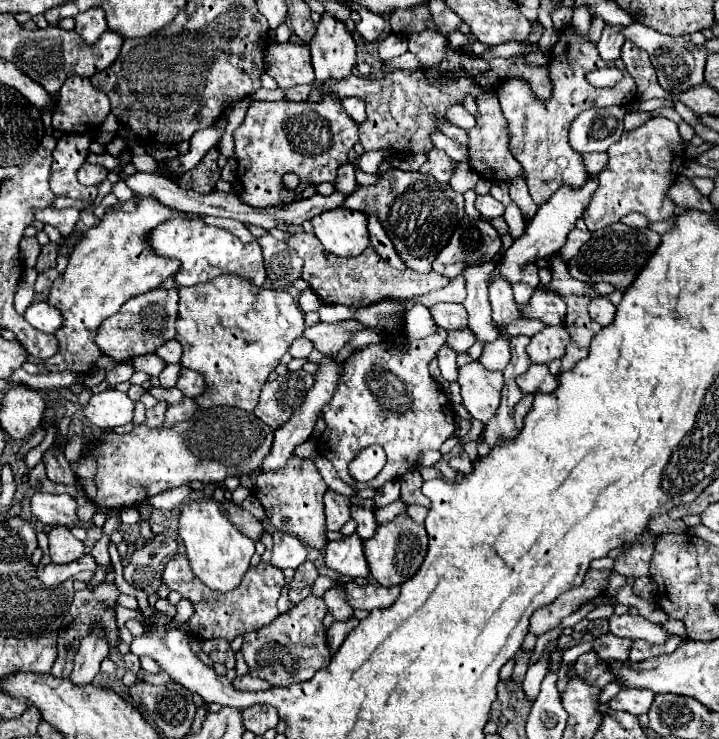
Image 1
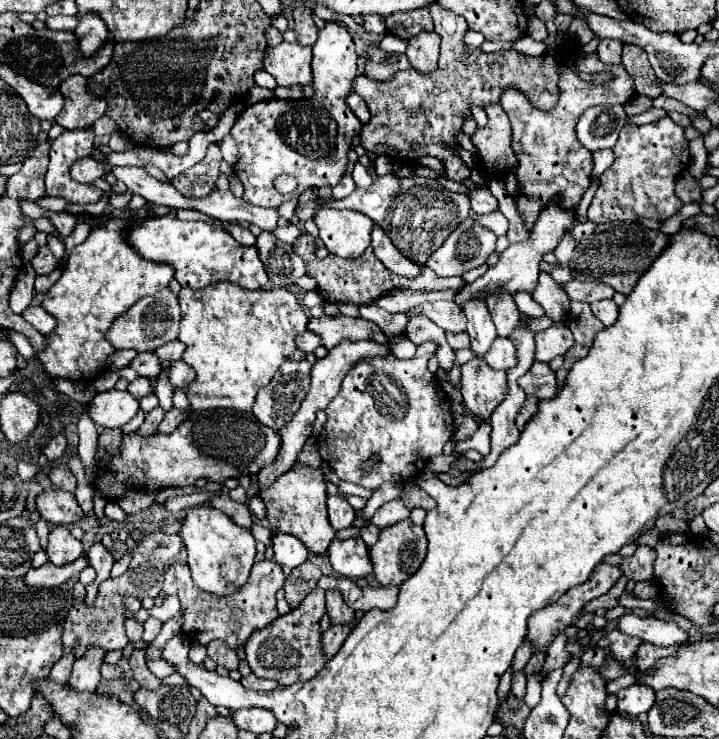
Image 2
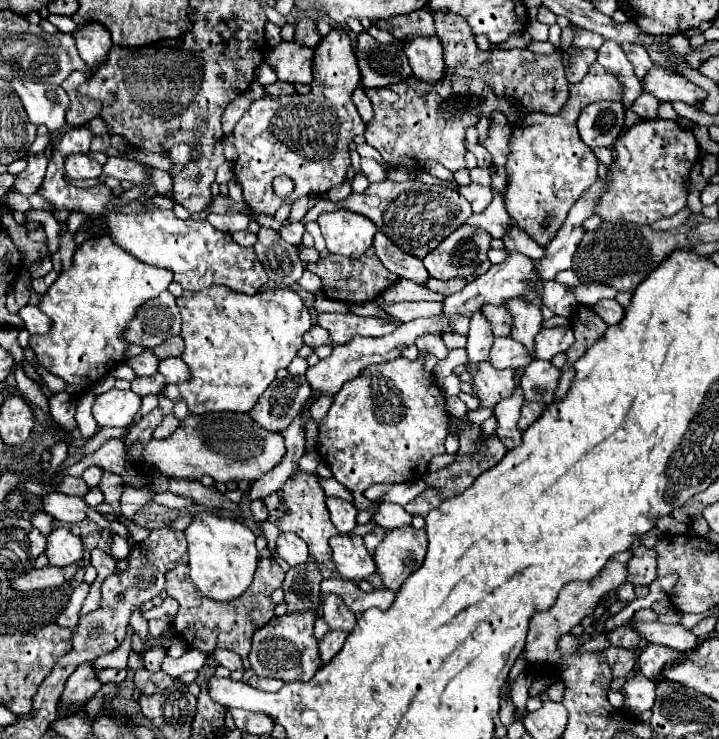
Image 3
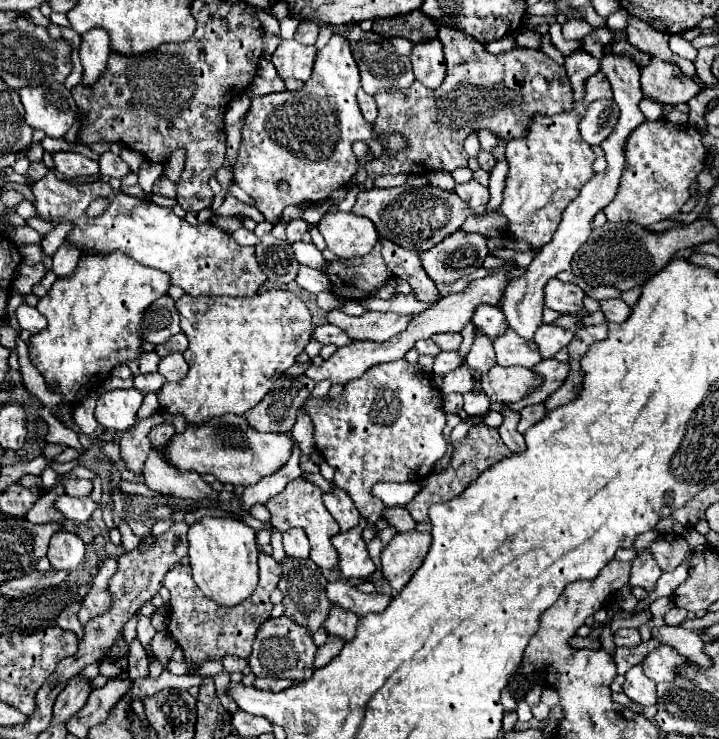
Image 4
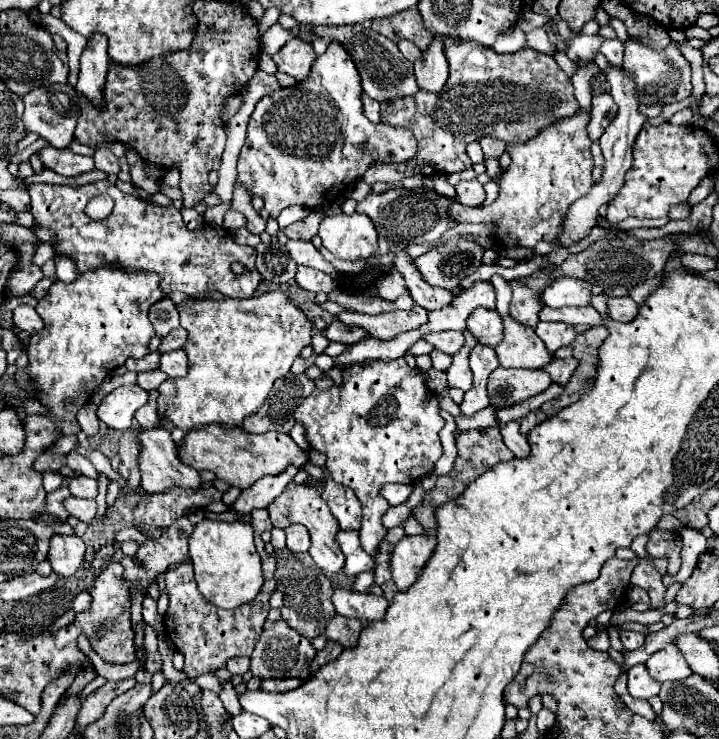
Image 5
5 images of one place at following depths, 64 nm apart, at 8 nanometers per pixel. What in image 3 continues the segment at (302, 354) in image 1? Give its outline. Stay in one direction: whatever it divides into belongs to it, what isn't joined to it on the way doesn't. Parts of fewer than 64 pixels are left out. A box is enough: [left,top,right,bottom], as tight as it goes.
[304,326,332,348]

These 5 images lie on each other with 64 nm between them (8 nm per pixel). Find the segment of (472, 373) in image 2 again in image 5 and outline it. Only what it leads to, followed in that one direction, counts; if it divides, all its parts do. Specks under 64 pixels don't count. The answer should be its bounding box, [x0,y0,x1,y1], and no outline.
[488,366,552,408]

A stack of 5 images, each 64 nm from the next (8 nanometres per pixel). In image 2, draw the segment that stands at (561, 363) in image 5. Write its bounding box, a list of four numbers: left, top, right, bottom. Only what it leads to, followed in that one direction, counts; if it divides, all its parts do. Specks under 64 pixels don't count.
[518,362,558,400]

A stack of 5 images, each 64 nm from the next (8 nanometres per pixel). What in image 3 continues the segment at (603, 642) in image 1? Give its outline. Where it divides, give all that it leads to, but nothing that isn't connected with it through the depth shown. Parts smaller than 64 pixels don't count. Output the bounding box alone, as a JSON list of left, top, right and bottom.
[608,626,640,648]

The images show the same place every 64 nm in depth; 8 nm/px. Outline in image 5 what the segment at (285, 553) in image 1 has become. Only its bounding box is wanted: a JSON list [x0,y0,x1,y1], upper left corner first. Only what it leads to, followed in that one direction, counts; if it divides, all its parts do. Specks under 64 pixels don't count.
[286,524,310,552]

